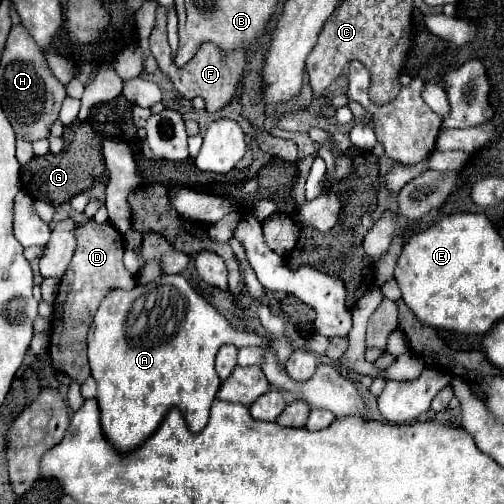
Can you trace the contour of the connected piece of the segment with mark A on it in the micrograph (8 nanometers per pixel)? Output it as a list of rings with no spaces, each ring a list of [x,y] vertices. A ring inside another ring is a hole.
[[[161,276],[151,284],[137,284],[133,290],[111,292],[97,310],[89,330],[89,366],[97,382],[101,428],[107,442],[119,454],[133,452],[159,428],[171,408],[181,410],[193,434],[201,432],[221,384],[215,372],[215,356],[223,344],[249,346],[249,334],[233,330],[225,316],[199,296],[183,276]]]

